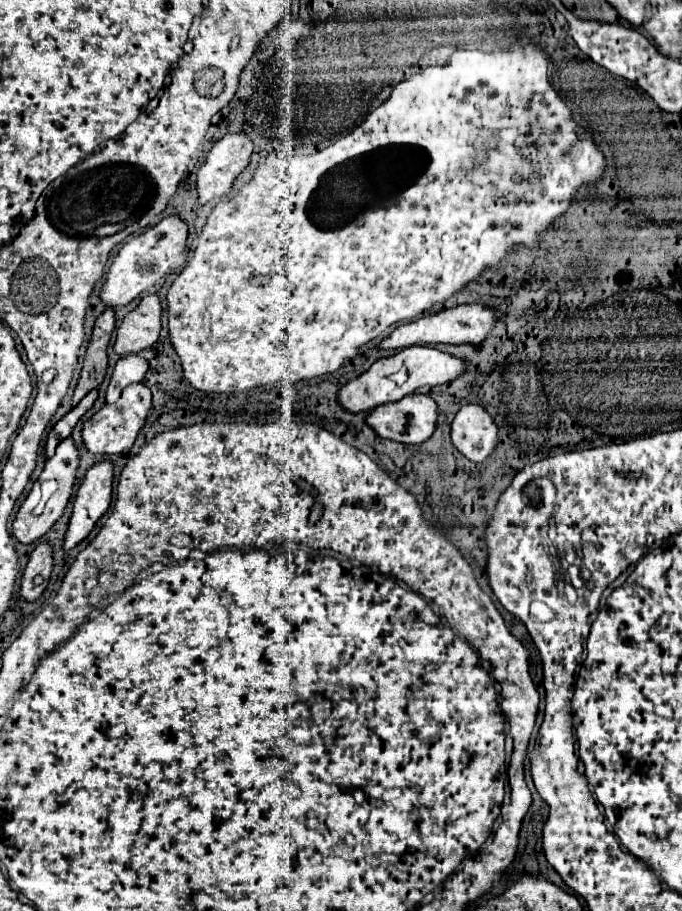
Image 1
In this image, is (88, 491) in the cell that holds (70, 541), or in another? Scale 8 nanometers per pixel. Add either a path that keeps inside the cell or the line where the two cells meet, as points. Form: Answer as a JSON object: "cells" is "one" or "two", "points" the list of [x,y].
{"cells":"one","points":[[79,510]]}

